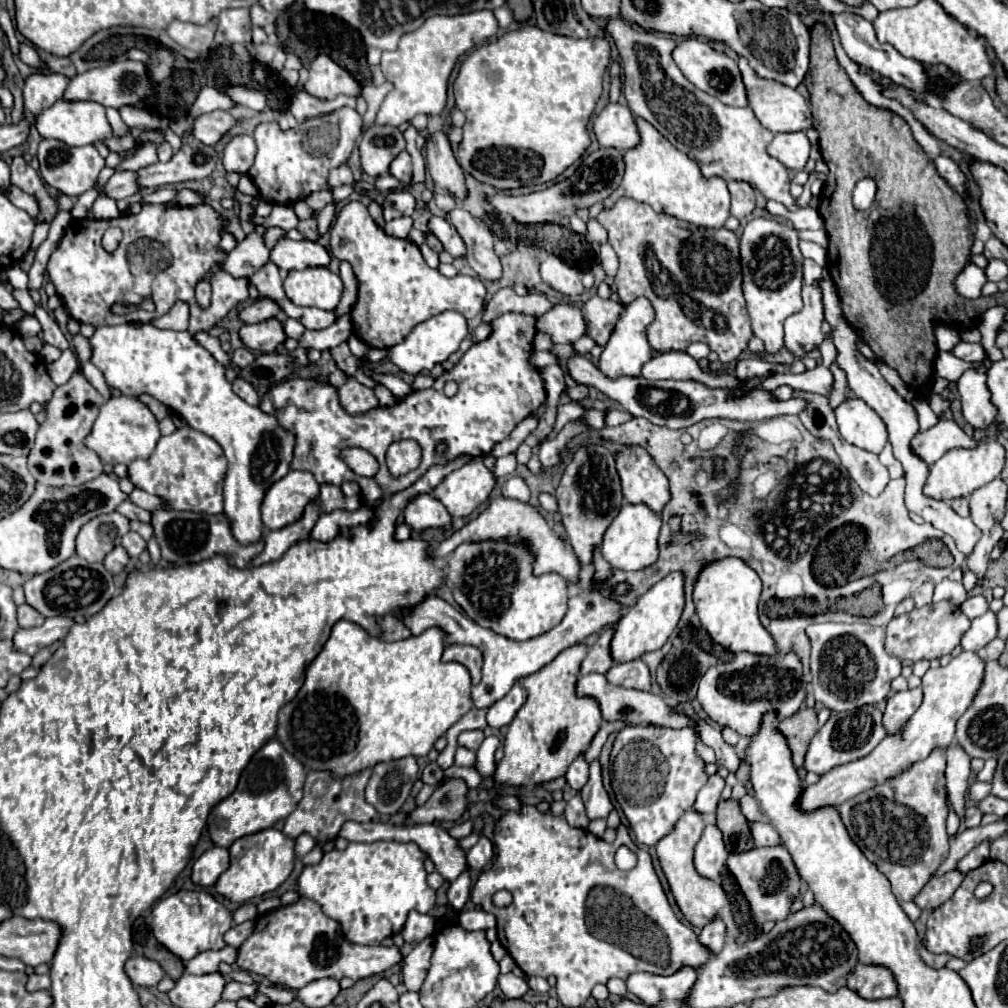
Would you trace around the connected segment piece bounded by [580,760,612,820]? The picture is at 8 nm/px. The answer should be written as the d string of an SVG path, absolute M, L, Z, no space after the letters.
M594 760L590 764L590 780L588 784L580 790L582 802L586 806L586 814L590 820L598 820L598 818L608 818L608 814L612 812L612 802L602 786L602 774L600 774L600 762Z

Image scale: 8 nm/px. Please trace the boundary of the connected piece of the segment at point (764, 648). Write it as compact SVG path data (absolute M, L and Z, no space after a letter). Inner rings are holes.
M722 558L708 562L694 582L694 604L702 626L708 630L714 642L730 652L754 652L776 654L772 636L758 620L758 598L762 592L760 576L740 558Z

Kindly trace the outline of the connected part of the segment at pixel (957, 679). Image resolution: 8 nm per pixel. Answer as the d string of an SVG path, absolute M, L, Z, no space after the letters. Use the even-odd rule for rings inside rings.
M962 652L948 666L932 666L922 676L924 702L916 710L916 714L906 722L906 726L896 736L886 736L868 756L862 760L854 760L850 764L842 764L820 776L816 784L804 786L802 796L798 796L798 806L802 812L814 812L826 806L840 806L856 794L870 790L878 784L884 784L888 778L906 770L910 764L924 760L936 746L946 748L954 742L954 726L956 720L968 710L978 688L982 686L986 672L986 662L976 652Z

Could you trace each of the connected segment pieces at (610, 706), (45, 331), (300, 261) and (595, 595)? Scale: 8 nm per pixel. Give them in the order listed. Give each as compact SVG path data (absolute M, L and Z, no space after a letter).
M588 674L588 676L578 676L576 680L576 694L578 696L590 696L598 702L602 710L602 718L608 722L614 720L628 720L632 724L656 724L656 726L668 726L668 728L696 728L686 716L674 714L672 706L662 700L660 696L654 696L652 692L640 692L640 690L630 690L622 686L614 686L606 680L604 674Z
M36 304L34 316L36 316L36 320L38 320L40 326L42 326L42 340L44 340L46 344L52 344L52 346L60 348L60 350L66 350L66 348L68 348L66 336L62 334L62 330L58 328L58 324L54 322L54 318L46 312L46 308L44 308L42 304Z
M282 238L272 250L270 260L284 270L304 270L310 266L330 266L330 252L312 240L290 240Z
M598 548L594 550L594 584L586 590L584 596L574 596L568 600L568 612L564 616L564 620L554 626L550 632L536 636L532 640L526 642L514 642L508 640L504 636L498 636L492 630L486 630L478 624L474 624L468 616L464 616L462 612L454 610L448 602L444 602L442 598L430 594L422 604L418 604L406 618L404 624L406 628L410 628L410 632L414 636L420 636L422 632L426 632L426 628L442 628L442 632L446 634L446 644L452 642L466 642L472 644L476 648L480 648L480 652L484 654L484 668L482 668L482 682L478 686L472 686L470 698L474 708L488 708L492 706L496 700L500 700L502 696L506 696L510 692L510 688L520 680L526 678L534 672L538 672L542 666L546 666L548 662L552 662L562 650L584 642L588 636L600 632L606 626L614 626L620 616L622 616L622 604L614 598L614 596L604 596L602 592L602 584L604 580L608 580L612 576L612 568L610 564L606 564L606 560L602 558L602 554L598 552Z

